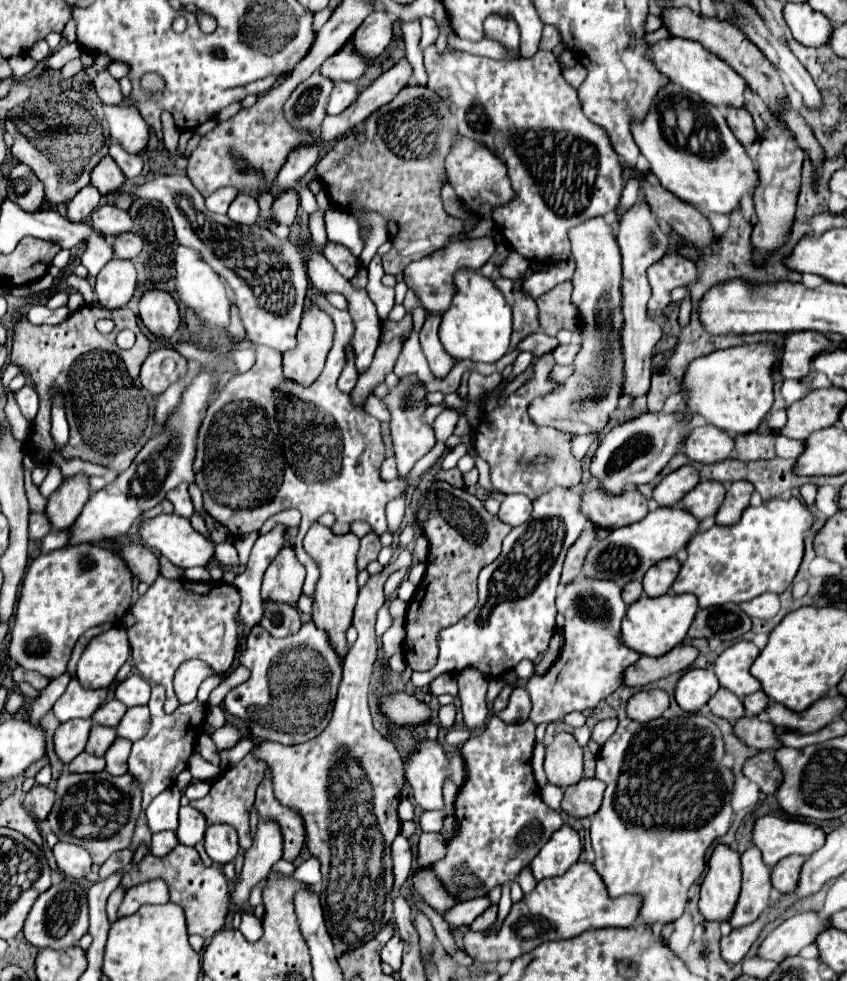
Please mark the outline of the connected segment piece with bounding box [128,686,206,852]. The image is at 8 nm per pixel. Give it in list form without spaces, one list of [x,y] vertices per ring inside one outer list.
[[[154,686],[152,688],[152,698],[148,702],[148,708],[150,708],[150,730],[144,738],[136,740],[132,744],[132,752],[130,752],[130,758],[128,758],[128,774],[134,776],[134,780],[138,782],[140,790],[142,790],[142,812],[140,812],[140,818],[138,818],[138,824],[136,824],[136,834],[134,834],[134,840],[132,840],[132,846],[130,850],[134,852],[140,844],[146,844],[150,846],[150,830],[148,830],[148,824],[146,824],[146,808],[148,804],[160,794],[164,792],[168,786],[174,784],[176,776],[186,770],[188,766],[188,758],[190,754],[194,752],[194,746],[196,746],[196,736],[200,734],[200,726],[202,726],[202,720],[206,718],[206,704],[200,704],[198,700],[190,702],[190,704],[182,704],[176,708],[176,712],[172,714],[166,714],[162,710],[162,704],[164,704],[164,688],[162,686]]]

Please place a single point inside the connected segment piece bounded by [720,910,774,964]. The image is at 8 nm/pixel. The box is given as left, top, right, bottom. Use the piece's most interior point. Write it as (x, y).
(735, 946)

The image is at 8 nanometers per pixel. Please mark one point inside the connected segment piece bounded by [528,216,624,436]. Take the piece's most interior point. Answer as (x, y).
(584, 402)

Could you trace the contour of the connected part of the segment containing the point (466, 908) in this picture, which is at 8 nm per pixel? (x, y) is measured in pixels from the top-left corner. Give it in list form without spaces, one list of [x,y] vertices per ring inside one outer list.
[[[488,896],[484,898],[478,898],[478,900],[466,900],[466,902],[460,902],[456,904],[450,912],[444,914],[444,918],[448,920],[450,926],[456,926],[456,928],[462,928],[462,926],[470,926],[474,922],[476,916],[480,916],[486,908],[490,908],[492,902]]]

